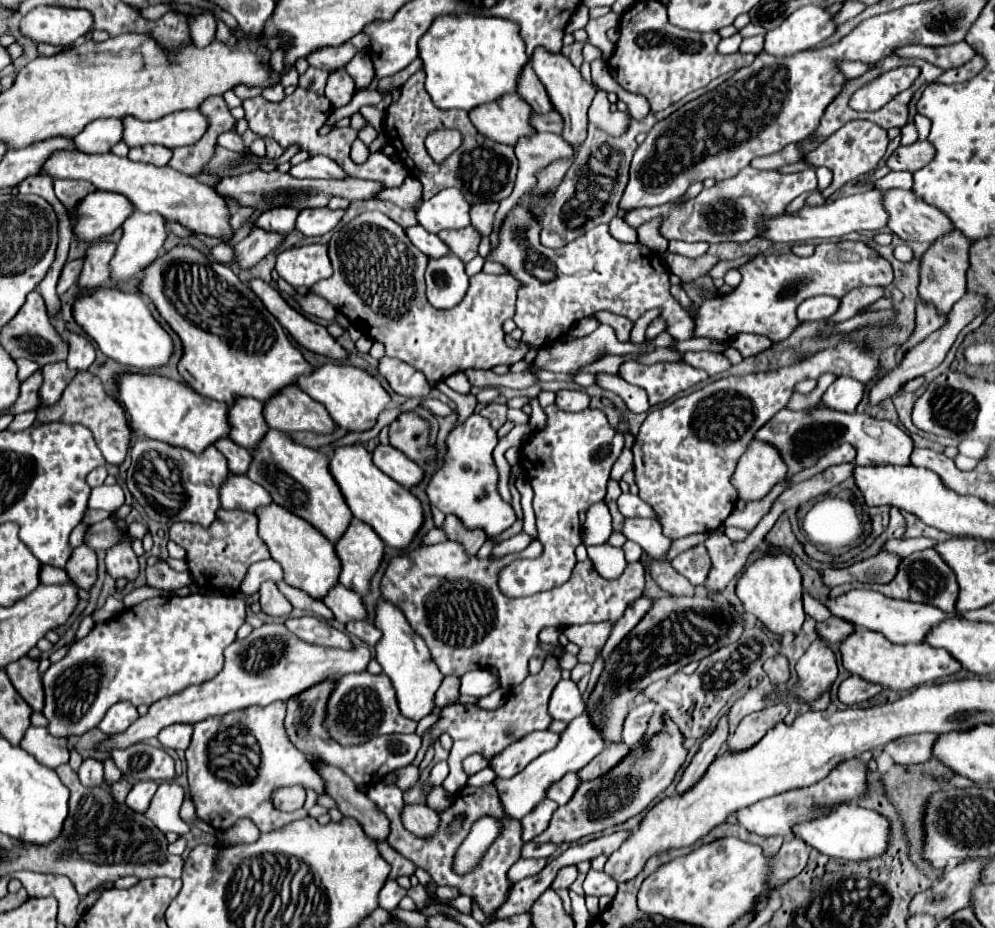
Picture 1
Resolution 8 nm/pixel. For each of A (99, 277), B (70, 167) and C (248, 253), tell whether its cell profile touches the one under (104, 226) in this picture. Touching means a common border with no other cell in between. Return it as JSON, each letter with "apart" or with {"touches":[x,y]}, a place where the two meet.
{"A":{"touches":[100,239]},"B":{"touches":[119,193]},"C":"apart"}

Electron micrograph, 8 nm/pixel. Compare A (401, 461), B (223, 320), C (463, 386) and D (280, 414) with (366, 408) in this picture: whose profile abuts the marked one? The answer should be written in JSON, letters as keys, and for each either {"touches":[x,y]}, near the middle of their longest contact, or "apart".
{"A":"apart","B":{"touches":[303,374]},"C":"apart","D":{"touches":[317,401]}}

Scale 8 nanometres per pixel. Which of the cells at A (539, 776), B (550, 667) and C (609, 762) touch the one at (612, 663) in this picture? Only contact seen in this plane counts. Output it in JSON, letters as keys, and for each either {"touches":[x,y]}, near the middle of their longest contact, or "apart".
{"A":{"touches":[595,727]},"B":"apart","C":{"touches":[614,745]}}

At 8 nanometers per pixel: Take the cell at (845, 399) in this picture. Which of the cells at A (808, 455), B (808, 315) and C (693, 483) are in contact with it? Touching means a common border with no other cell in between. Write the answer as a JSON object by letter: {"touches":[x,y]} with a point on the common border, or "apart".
{"A":{"touches":[839,410]},"B":"apart","C":{"touches":[851,377]}}

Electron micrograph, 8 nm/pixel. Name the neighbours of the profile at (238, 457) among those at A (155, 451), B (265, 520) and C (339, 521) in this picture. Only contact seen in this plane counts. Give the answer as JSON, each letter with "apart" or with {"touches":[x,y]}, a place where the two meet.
{"A":{"touches":[223,455]},"B":"apart","C":{"touches":[249,462]}}

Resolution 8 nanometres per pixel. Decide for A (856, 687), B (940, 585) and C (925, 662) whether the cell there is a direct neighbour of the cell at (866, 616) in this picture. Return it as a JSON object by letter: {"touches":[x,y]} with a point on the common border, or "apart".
{"A":"apart","B":{"touches":[894,598]},"C":{"touches":[886,637]}}

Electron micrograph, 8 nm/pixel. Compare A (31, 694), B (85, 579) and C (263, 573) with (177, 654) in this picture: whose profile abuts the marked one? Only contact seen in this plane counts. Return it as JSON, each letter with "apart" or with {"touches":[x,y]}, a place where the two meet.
{"A":{"touches":[43,692]},"B":"apart","C":{"touches":[226,595]}}

